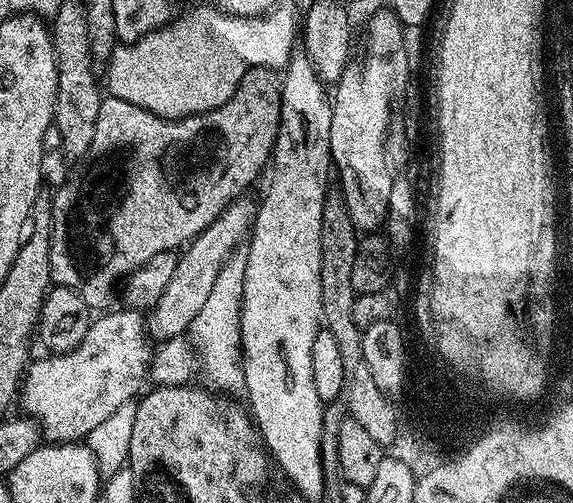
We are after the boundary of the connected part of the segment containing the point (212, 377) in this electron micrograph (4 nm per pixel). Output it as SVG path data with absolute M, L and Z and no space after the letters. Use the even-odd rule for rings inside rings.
M236 251L224 262L224 266L218 271L218 279L214 279L214 287L210 287L206 304L203 305L202 311L198 311L198 315L194 315L194 323L190 330L190 340L198 358L199 376L201 373L205 381L203 384L216 391L228 391L224 389L240 391L244 387L240 351L240 304L244 286L244 258L243 252Z

